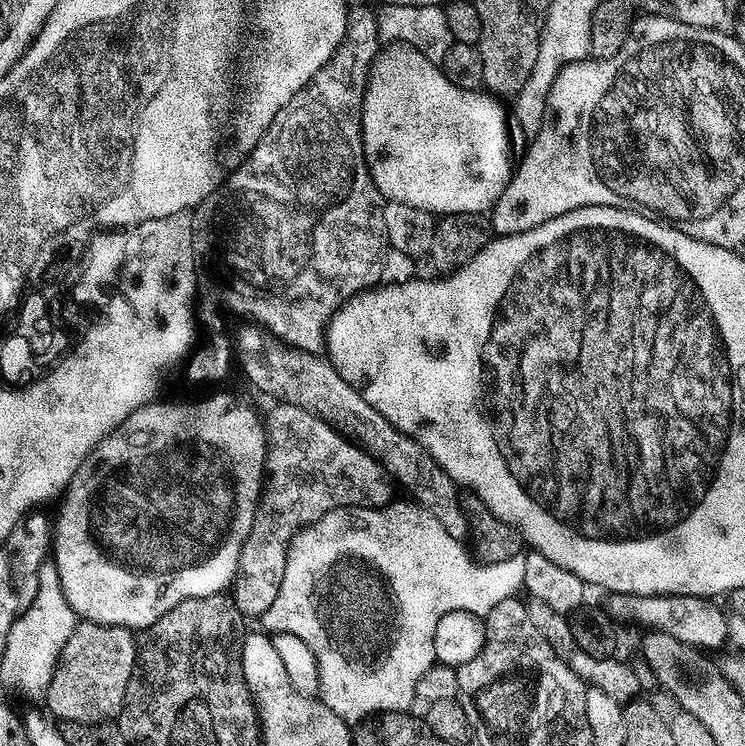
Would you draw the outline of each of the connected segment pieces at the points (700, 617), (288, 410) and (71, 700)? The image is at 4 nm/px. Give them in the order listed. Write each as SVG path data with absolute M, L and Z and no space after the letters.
M613 593L606 603L607 611L618 622L630 618L650 630L661 631L677 637L680 642L699 647L704 650L713 650L722 645L728 636L728 622L717 601L707 596L672 595L672 596L644 596L624 595Z
M283 402L277 403L277 408L272 412L272 424L270 420L270 447L268 450L268 462L266 465L266 504L272 507L272 513L268 516L268 529L260 536L260 541L256 544L256 549L249 551L247 556L243 559L241 569L234 581L234 599L236 605L239 606L241 613L245 617L256 618L263 617L266 610L270 610L270 606L274 606L274 600L278 598L280 593L280 587L284 582L284 575L290 567L290 556L288 560L288 547L292 544L292 539L299 534L300 528L307 529L309 526L315 525L316 521L321 520L327 512L335 512L337 508L354 508L357 506L363 506L365 508L383 508L385 504L389 503L393 499L392 496L392 483L394 483L393 477L390 475L387 467L381 464L375 456L364 451L359 444L353 442L345 433L341 432L339 428L328 423L327 420L323 420L321 416L316 416L312 412L308 412L305 408L299 408L293 404L285 404Z
M91 622L77 623L56 663L46 693L47 711L57 721L99 724L119 717L126 686L136 665L137 637L133 629Z

